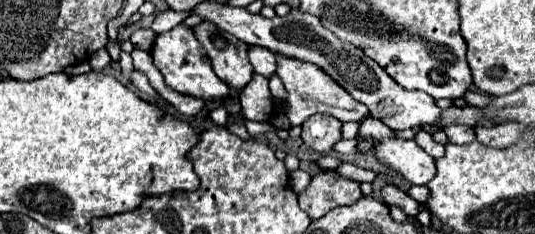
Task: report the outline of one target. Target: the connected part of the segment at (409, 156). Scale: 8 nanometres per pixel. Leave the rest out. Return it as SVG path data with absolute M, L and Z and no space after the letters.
M374 116L360 122L358 134L374 138L372 156L376 156L380 164L404 176L410 184L426 184L430 178L434 178L436 160L422 150L416 140L396 138L396 130L390 130L390 126L378 122Z

